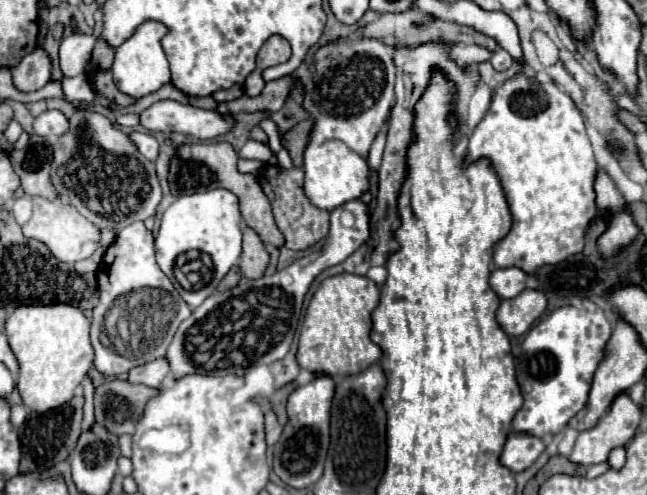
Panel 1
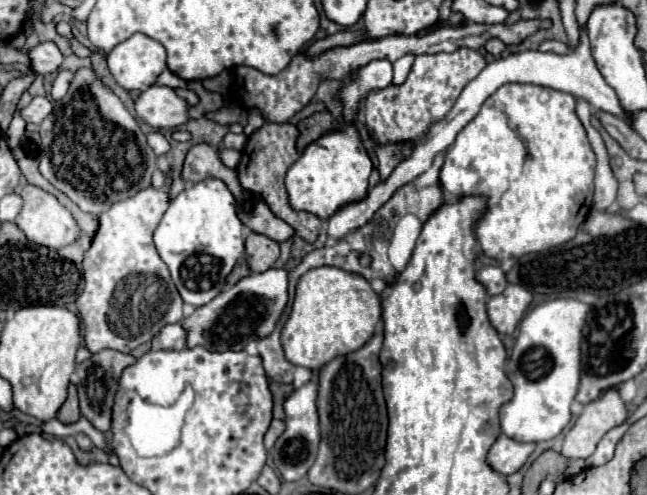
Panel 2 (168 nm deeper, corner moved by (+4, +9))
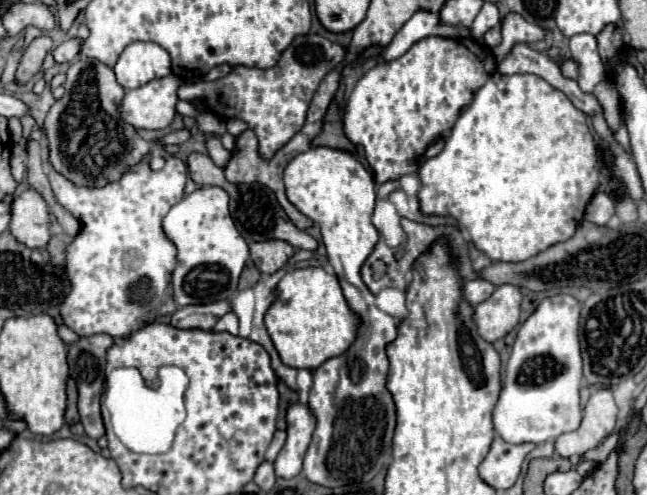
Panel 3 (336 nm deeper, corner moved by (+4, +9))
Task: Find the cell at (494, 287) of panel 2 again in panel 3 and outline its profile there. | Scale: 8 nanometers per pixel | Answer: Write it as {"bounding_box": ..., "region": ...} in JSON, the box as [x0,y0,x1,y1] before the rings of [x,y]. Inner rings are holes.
{"bounding_box":[463,277,495,307],"region":[[[479,277],[463,283],[463,299],[473,307],[479,305],[481,301],[485,301],[493,291],[495,291],[495,287],[489,281],[483,281]]]}

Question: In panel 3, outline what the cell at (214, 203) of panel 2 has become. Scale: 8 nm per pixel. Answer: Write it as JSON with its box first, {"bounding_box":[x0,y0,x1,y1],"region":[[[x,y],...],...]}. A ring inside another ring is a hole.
{"bounding_box":[163,187,249,307],"region":[[[203,187],[191,195],[185,195],[163,219],[165,235],[177,247],[177,267],[173,271],[173,299],[179,307],[209,303],[215,299],[227,299],[233,295],[239,283],[239,275],[249,259],[249,247],[245,239],[239,235],[231,215],[229,215],[229,197],[219,187]],[[197,265],[221,265],[225,269],[225,289],[217,291],[201,291],[203,295],[189,295],[183,291],[183,281],[191,269]]]}

